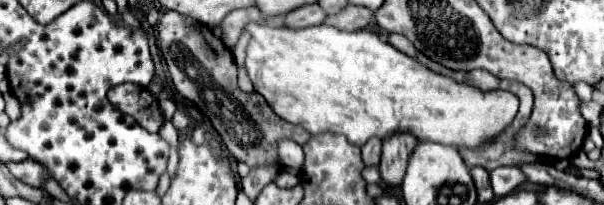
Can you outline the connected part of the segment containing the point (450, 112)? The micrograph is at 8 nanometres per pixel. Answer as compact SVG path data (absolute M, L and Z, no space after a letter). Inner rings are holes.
M249 22L245 30L251 32L245 66L255 92L267 100L281 120L303 126L311 134L343 134L351 144L363 146L369 138L385 140L403 130L421 142L431 140L453 148L477 150L491 142L491 138L499 136L513 122L519 110L519 98L513 92L481 90L477 86L437 74L415 58L399 52L389 42L381 42L371 30L341 32L323 24L291 30L255 22Z

